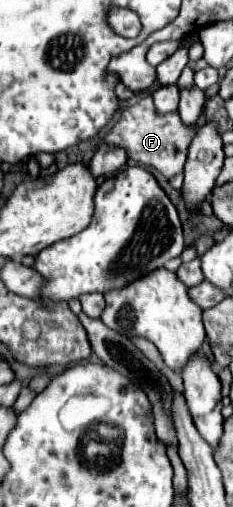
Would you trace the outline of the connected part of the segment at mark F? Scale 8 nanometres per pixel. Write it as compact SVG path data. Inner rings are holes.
M147 95L139 103L135 103L131 107L125 107L121 111L119 121L101 139L101 145L121 147L121 149L127 151L129 161L133 161L137 165L143 165L143 167L157 169L161 175L171 179L171 177L183 173L183 165L187 161L187 149L191 145L193 135L195 135L193 129L187 129L181 123L179 113L169 113L165 117L157 117L155 107L153 107L153 99L151 99L151 95Z

